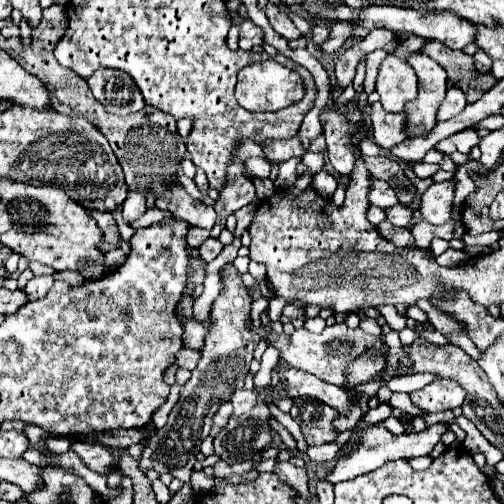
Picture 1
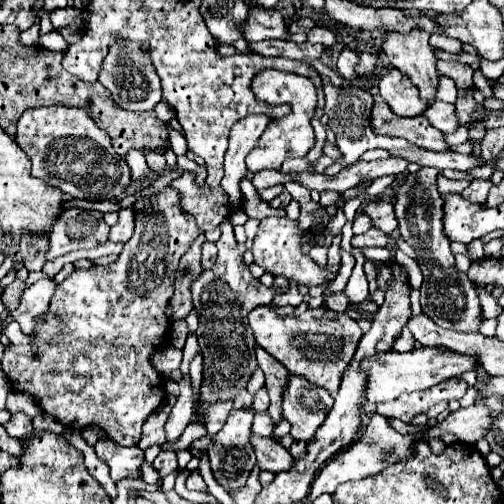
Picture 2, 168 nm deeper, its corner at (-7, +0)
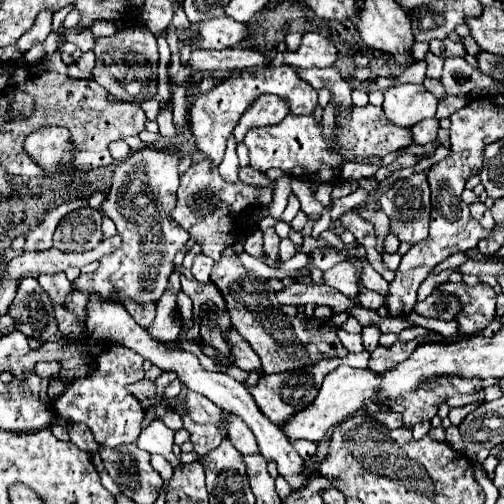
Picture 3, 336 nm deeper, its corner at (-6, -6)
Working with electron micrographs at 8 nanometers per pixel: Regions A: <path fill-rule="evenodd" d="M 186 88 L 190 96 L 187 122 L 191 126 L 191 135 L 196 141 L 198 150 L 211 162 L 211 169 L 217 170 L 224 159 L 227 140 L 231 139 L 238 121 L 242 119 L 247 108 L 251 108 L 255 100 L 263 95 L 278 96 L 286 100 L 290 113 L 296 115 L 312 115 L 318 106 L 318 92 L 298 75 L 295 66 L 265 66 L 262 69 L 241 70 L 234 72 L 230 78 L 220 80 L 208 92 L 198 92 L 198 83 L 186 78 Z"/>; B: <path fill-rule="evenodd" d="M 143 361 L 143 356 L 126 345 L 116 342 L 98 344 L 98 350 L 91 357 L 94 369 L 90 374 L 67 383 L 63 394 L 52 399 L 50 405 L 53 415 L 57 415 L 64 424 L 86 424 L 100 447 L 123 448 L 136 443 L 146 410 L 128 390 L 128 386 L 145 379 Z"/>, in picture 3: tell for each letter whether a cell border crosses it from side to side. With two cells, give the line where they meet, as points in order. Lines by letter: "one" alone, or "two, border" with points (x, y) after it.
A: one
B: one

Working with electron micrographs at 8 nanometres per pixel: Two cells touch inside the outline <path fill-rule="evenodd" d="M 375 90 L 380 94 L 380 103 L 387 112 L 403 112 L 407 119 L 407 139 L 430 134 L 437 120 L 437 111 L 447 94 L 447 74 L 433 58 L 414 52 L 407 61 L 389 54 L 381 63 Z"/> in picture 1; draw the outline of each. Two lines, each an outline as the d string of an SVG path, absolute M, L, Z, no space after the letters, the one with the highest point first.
M414 52L407 62L418 77L418 94L407 102L404 113L407 119L407 139L430 134L437 120L437 111L447 94L447 74L433 58Z
M389 54L381 63L375 90L387 112L403 112L405 104L418 94L418 77L407 61Z

